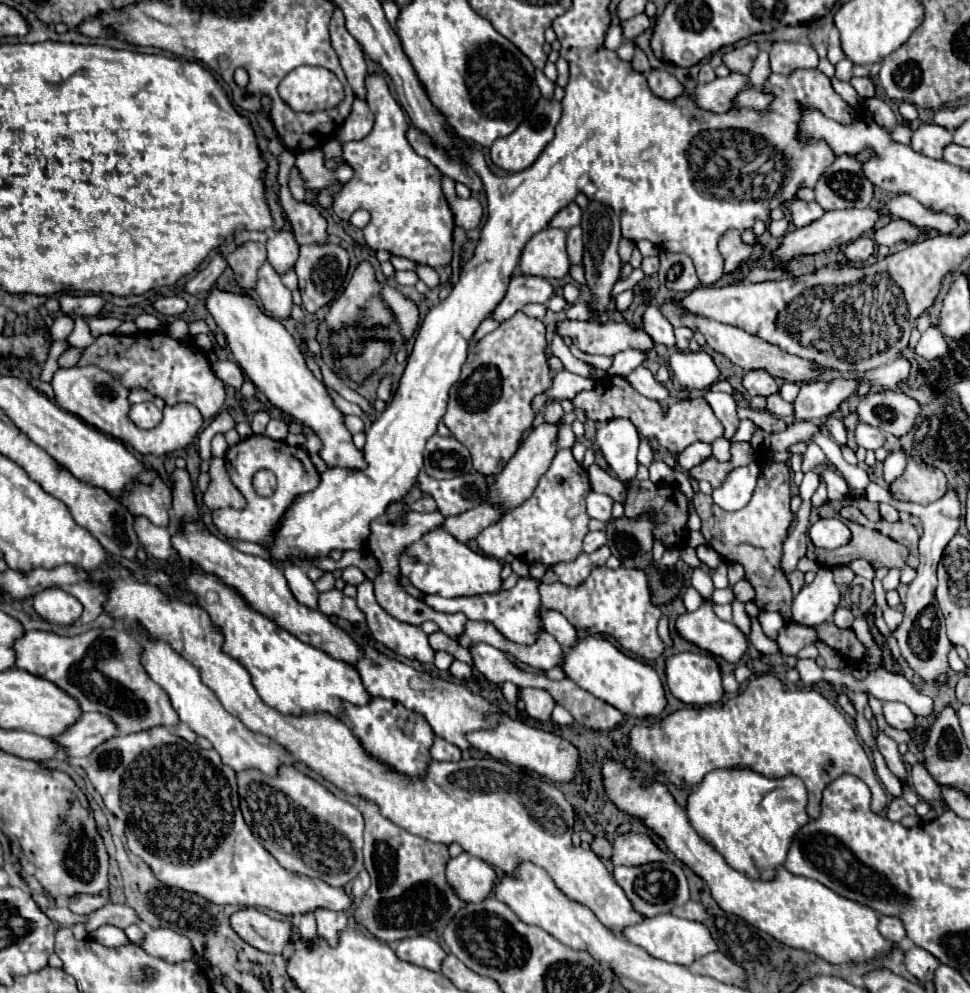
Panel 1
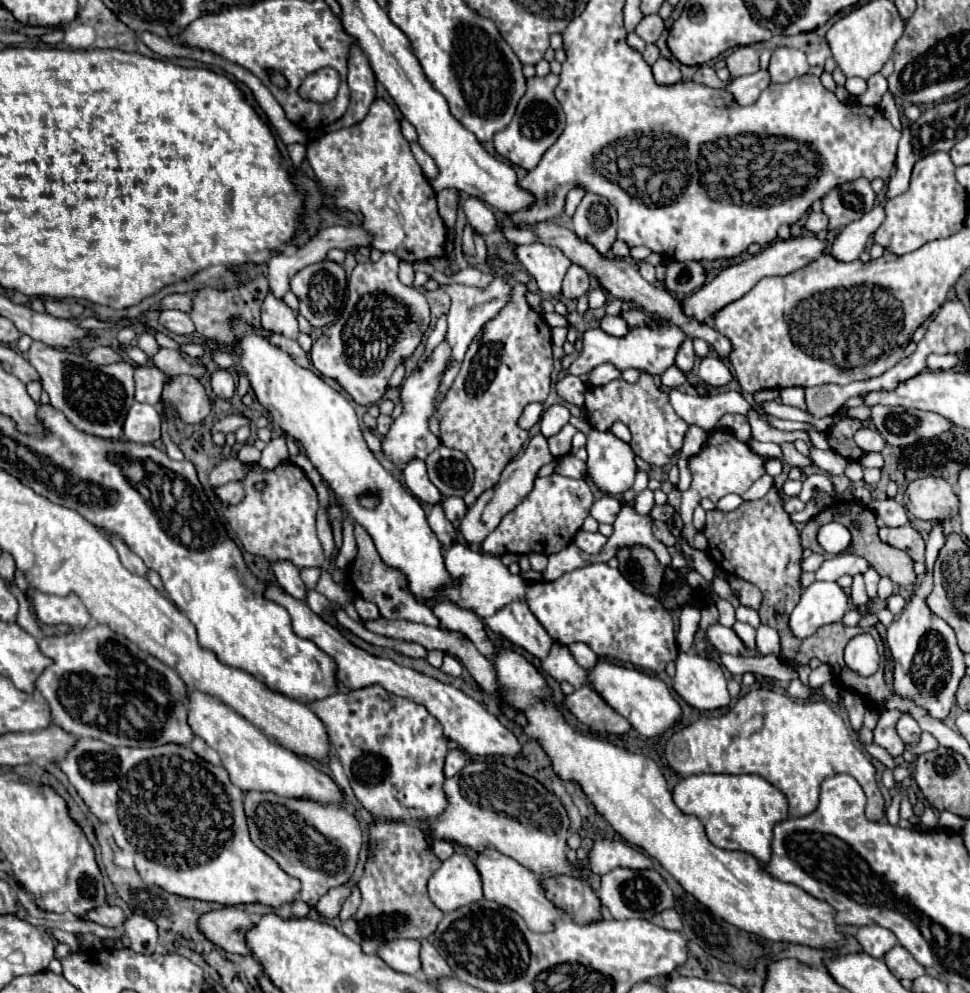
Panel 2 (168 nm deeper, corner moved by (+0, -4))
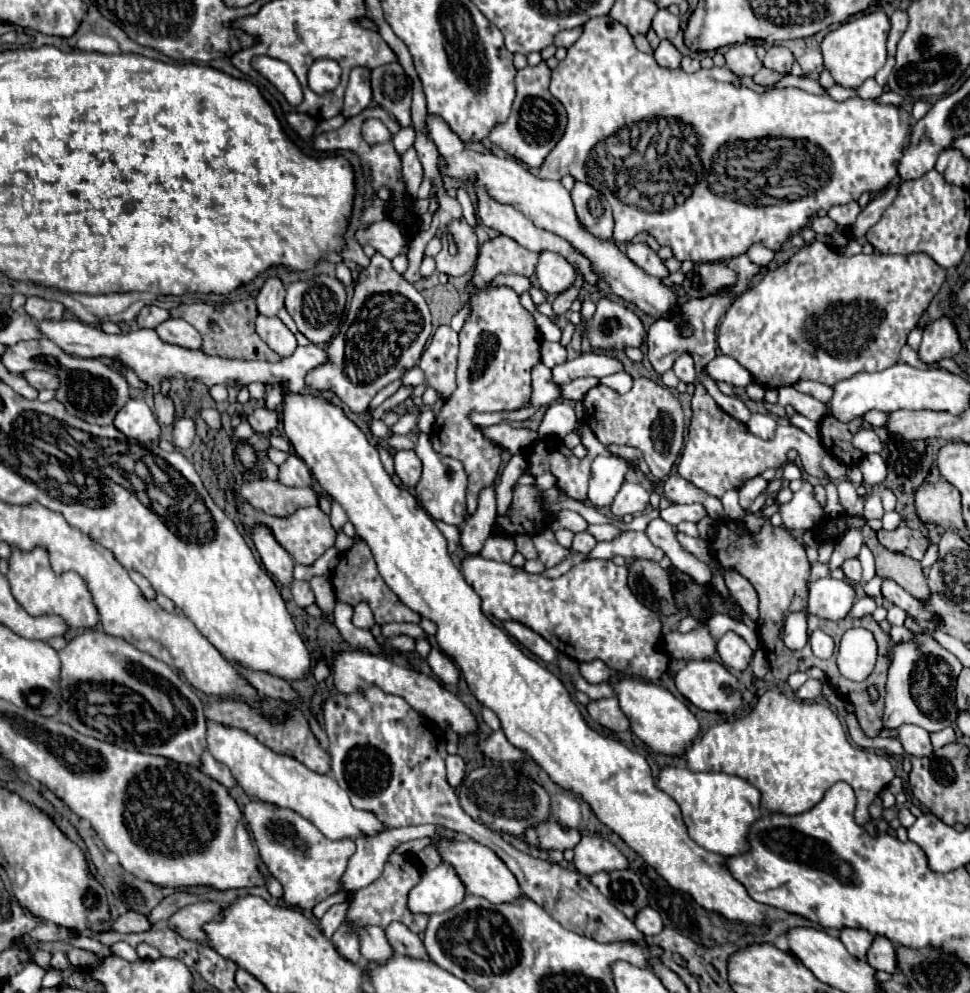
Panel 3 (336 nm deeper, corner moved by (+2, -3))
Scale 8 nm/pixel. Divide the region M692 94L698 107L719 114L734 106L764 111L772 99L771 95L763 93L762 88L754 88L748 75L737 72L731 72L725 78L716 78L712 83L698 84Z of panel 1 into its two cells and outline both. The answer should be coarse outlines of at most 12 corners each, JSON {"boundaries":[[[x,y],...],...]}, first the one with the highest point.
{"boundaries":[[[731,72],[692,90],[698,107],[723,114],[739,92],[754,88],[748,75]],[[751,88],[736,96],[736,108],[764,111],[771,95],[762,88]]]}

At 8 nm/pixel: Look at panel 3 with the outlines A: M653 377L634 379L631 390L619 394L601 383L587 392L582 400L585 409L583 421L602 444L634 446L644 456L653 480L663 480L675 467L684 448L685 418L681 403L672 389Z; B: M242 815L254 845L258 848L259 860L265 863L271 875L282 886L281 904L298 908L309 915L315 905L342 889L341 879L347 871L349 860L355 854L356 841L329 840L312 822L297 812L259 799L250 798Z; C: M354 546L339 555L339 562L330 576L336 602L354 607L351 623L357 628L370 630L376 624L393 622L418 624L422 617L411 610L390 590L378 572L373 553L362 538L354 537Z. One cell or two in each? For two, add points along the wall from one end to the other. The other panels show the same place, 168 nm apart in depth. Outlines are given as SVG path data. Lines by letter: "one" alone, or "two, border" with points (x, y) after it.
A: one
B: one
C: two, border (353, 606), (363, 601), (372, 612), (374, 622)

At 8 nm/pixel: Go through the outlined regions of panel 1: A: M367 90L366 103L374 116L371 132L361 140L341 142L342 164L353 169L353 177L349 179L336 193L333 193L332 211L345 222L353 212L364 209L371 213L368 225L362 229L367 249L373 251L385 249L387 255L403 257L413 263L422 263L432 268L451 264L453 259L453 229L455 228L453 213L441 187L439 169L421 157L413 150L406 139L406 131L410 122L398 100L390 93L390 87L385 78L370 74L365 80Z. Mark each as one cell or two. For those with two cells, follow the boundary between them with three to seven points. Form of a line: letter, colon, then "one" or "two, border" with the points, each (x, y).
A: one

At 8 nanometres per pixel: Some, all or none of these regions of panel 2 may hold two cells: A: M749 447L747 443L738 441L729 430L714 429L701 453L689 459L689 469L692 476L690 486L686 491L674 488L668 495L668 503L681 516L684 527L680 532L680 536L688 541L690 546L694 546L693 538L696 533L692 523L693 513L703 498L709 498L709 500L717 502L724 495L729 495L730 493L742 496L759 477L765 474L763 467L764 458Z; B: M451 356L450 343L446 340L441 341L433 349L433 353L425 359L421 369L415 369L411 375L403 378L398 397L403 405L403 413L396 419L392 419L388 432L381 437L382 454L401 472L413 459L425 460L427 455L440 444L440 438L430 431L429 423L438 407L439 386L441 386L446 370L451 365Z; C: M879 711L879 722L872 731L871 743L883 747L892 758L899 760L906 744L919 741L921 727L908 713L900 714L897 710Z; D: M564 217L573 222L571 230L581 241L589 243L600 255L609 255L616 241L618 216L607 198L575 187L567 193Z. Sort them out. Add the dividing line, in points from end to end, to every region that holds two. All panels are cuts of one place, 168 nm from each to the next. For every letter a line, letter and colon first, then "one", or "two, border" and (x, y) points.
A: one
B: one
C: two, border (900, 714), (895, 723), (895, 729), (897, 735), (906, 743)
D: two, border (586, 193), (576, 206), (570, 219)

